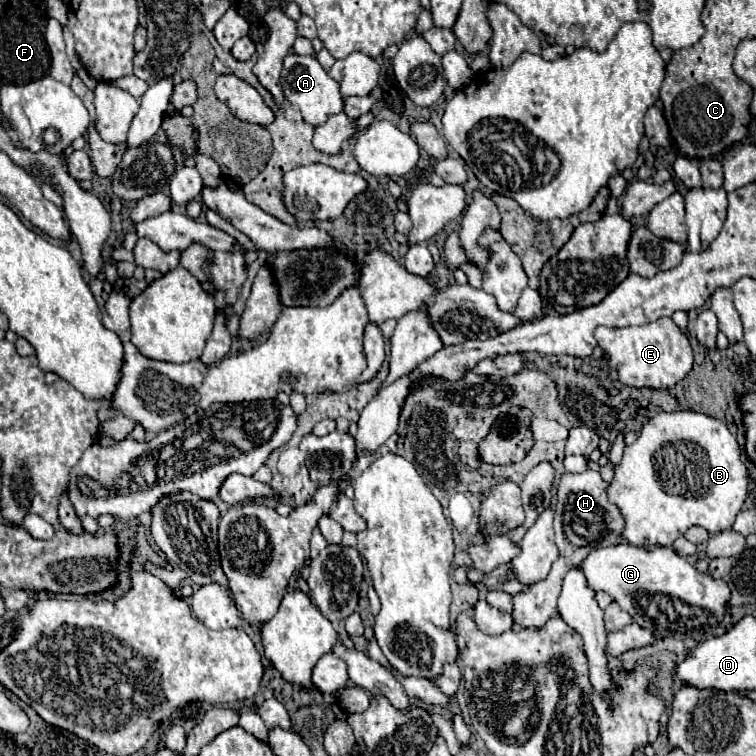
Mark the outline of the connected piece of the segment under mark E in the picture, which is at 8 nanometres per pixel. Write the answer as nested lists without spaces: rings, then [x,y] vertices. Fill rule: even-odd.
[[[660,317],[654,323],[642,327],[608,329],[598,327],[594,333],[598,345],[604,349],[606,363],[616,369],[618,379],[636,389],[672,389],[692,371],[692,347],[684,331],[670,317]]]

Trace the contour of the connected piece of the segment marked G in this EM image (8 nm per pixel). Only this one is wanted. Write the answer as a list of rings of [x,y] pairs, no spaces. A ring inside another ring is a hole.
[[[618,543],[614,547],[592,549],[580,563],[580,569],[584,571],[590,589],[608,593],[640,627],[662,637],[692,637],[700,641],[700,635],[704,637],[710,627],[722,623],[730,599],[730,589],[722,579],[698,573],[696,567],[672,547],[640,549],[628,543]]]

